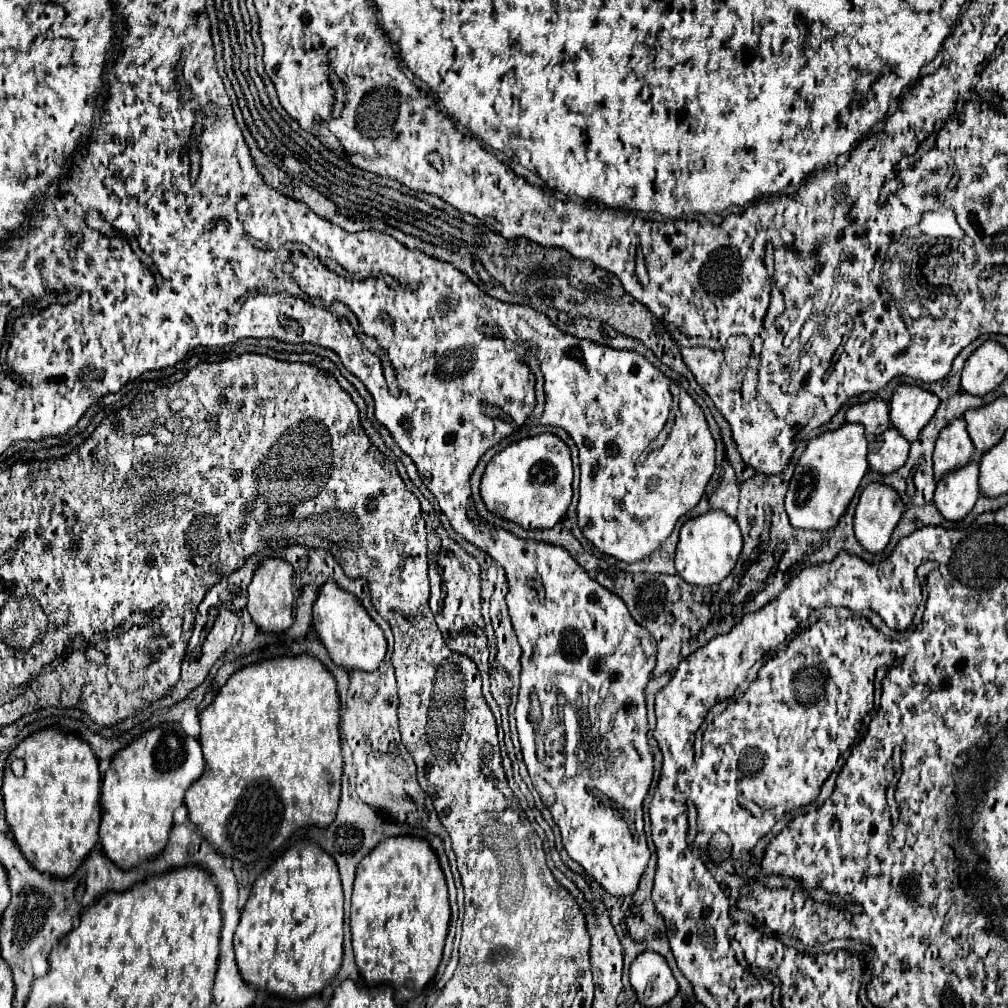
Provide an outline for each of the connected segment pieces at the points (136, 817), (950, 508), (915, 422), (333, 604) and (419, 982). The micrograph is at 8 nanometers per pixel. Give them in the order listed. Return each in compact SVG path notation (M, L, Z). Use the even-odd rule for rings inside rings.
M179 724L157 726L139 738L135 738L127 748L119 750L111 760L111 768L103 776L101 784L101 826L99 840L105 856L121 870L129 870L157 854L163 852L167 844L169 830L173 826L173 812L183 804L185 790L203 774L203 754L197 738L183 734Z
M969 462L957 472L949 472L935 488L935 506L947 520L963 520L979 498L979 464Z
M899 386L891 398L891 422L909 442L915 442L923 426L933 418L939 406L939 398L917 386Z
M329 580L319 590L319 598L313 606L313 628L319 640L325 644L335 666L345 668L347 672L353 672L353 670L373 672L379 668L381 660L385 658L387 640L383 636L383 630L371 620L371 616L367 614L367 610L357 598L341 590L333 580Z
M421 838L383 840L361 860L351 898L351 934L365 984L391 984L397 1006L415 998L435 976L449 928L449 896L443 870Z

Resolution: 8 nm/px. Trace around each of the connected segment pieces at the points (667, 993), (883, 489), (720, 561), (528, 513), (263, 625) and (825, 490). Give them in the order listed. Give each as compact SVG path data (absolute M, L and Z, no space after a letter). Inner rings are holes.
M643 952L637 956L631 964L629 980L643 1006L667 1004L677 994L677 980L667 960L657 952Z
M879 482L867 484L855 510L855 538L865 550L881 554L903 512L905 504L893 488Z
M707 512L697 518L689 518L679 532L675 568L677 574L695 586L713 586L719 584L733 568L741 554L743 540L739 524L725 512Z
M543 432L521 438L497 452L481 478L481 498L489 512L517 522L521 528L553 528L567 514L573 490L569 446L555 434Z
M269 558L265 560L253 574L253 580L249 584L249 598L247 598L247 610L253 618L253 622L263 632L285 632L293 624L293 612L295 602L301 588L297 586L297 576L289 562L281 558Z
M845 422L841 428L813 438L795 468L785 496L785 510L789 514L791 526L803 530L835 528L855 490L859 488L867 468L867 440L861 424Z

